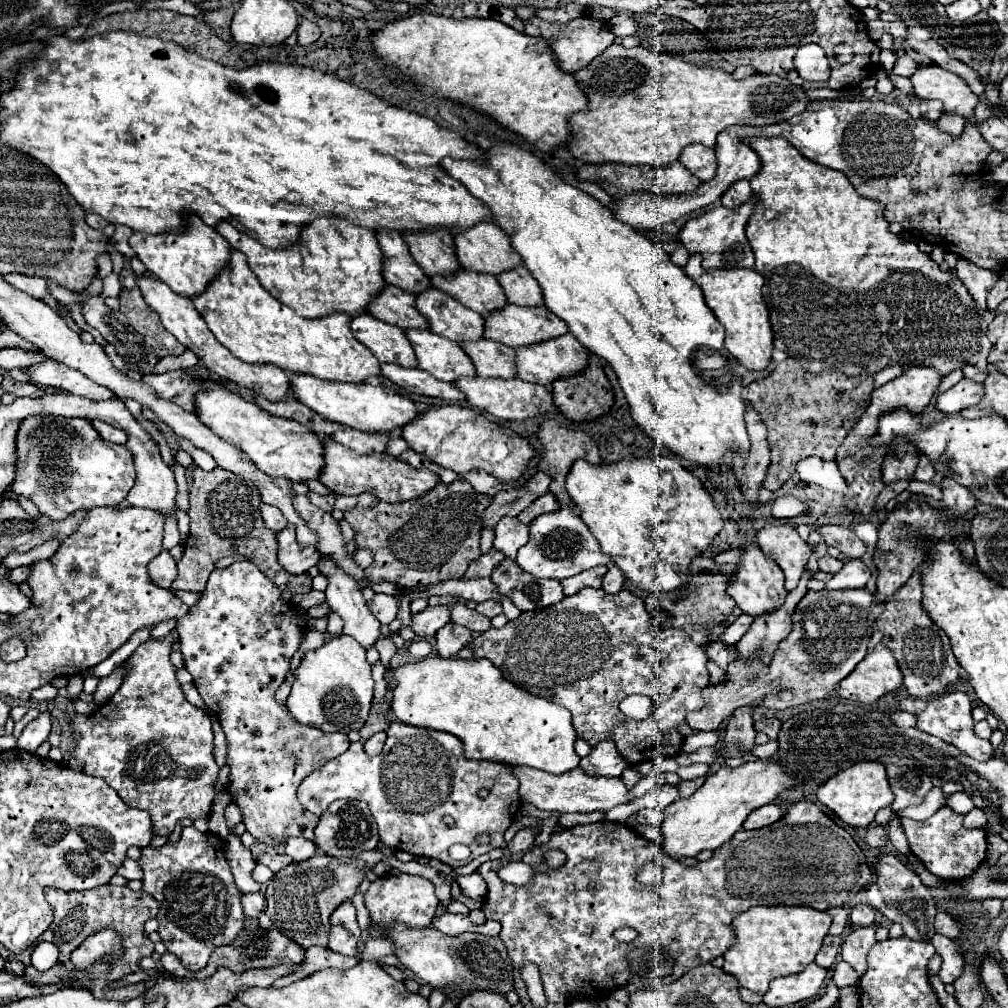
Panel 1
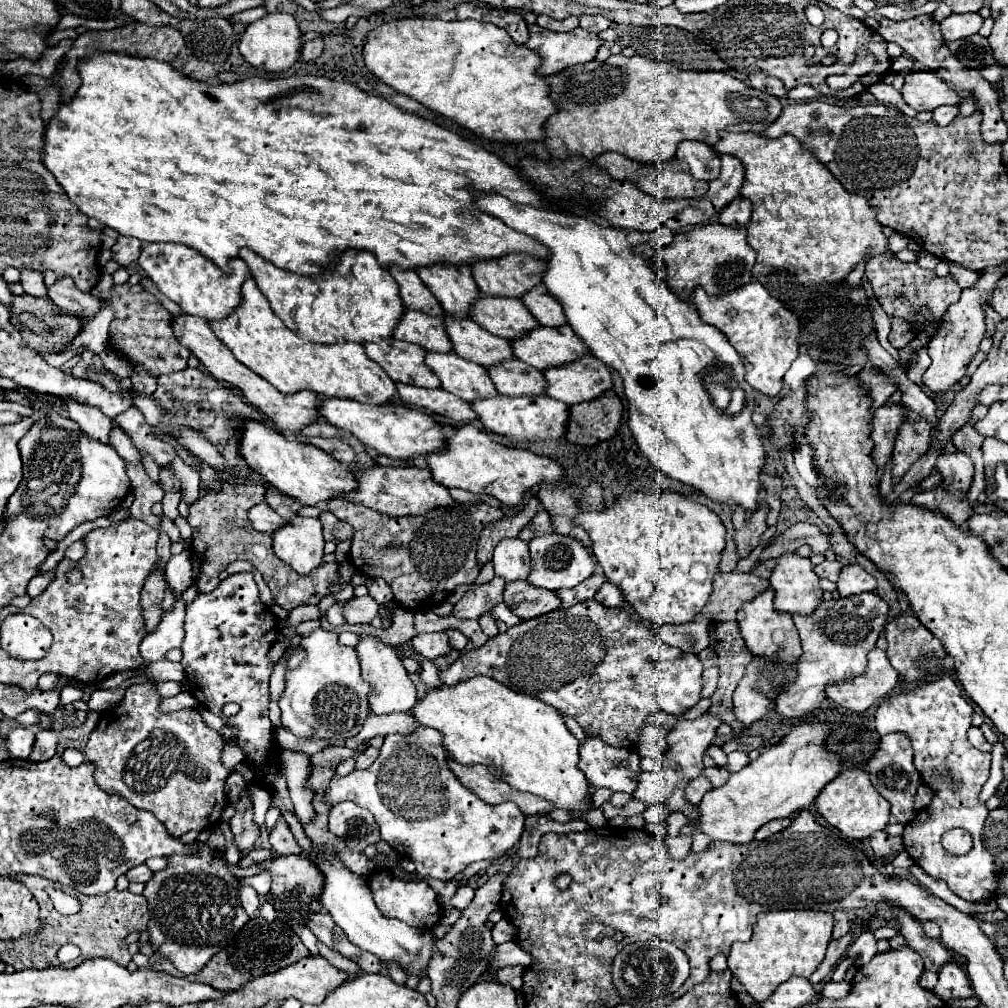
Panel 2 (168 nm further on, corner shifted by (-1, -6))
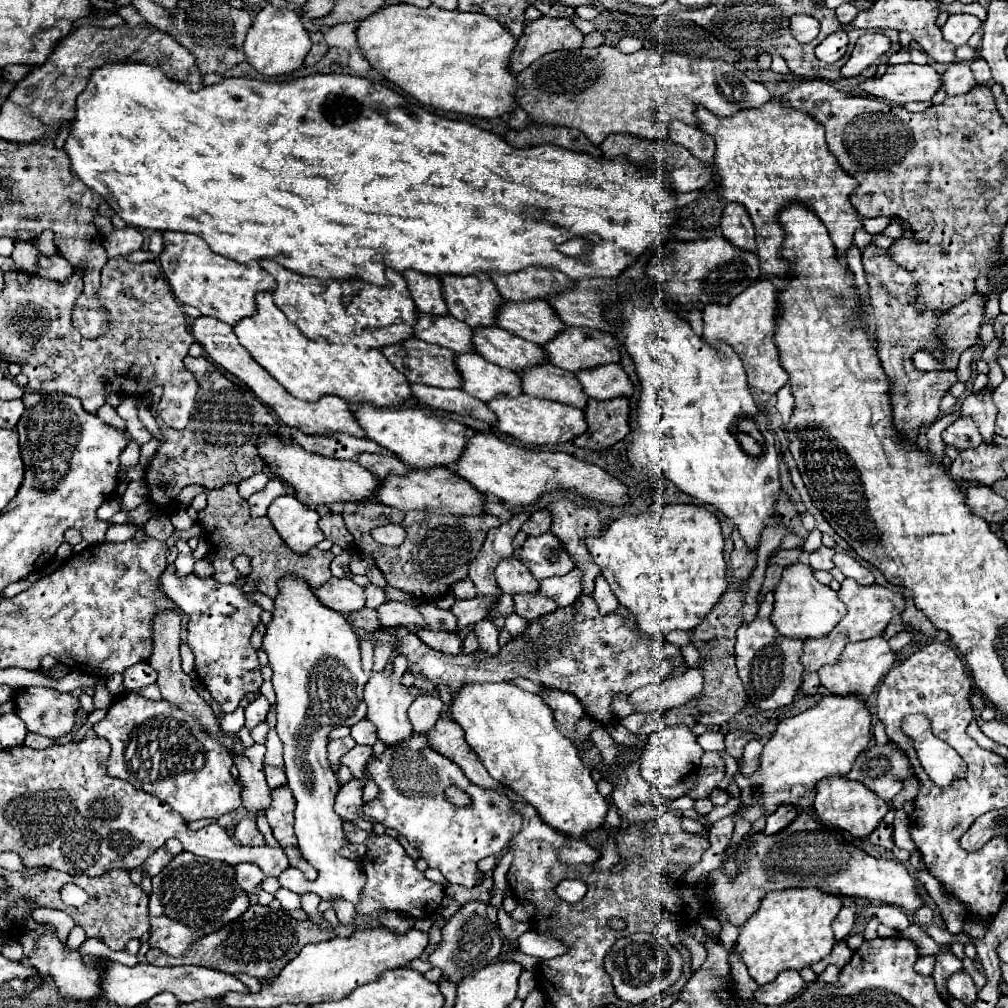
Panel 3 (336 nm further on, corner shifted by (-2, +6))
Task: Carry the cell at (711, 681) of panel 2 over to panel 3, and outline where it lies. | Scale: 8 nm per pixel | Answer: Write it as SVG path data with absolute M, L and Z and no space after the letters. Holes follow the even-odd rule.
M690 668L688 672L674 676L666 682L652 684L640 688L628 696L628 702L634 704L634 712L654 712L660 708L676 708L688 702L690 698L702 692L704 678L698 668Z

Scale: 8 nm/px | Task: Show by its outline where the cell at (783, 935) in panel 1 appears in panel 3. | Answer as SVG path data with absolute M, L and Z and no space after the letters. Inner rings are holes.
M816 888L768 892L768 896L764 896L764 900L762 900L760 910L756 914L752 914L740 928L740 936L738 936L738 944L736 944L736 950L740 952L742 960L746 962L750 976L762 986L762 984L772 982L778 976L778 972L782 972L782 970L802 970L802 968L826 958L832 952L832 946L836 942L830 924L838 916L840 908L842 908L842 900L838 896L820 892Z

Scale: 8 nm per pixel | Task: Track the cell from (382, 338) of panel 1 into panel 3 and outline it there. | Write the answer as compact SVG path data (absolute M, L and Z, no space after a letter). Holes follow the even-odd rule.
M406 340L398 346L388 346L382 348L382 354L398 368L398 372L402 372L410 382L416 384L426 384L426 386L436 386L436 388L462 388L462 376L456 368L456 354L448 348L436 346L436 344L428 344L422 340Z

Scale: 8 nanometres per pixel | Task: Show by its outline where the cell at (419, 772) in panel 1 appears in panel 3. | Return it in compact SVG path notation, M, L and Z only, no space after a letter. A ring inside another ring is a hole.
M412 736L402 744L386 748L374 764L368 764L368 772L380 788L376 800L364 804L364 816L374 822L394 828L398 834L406 836L408 842L422 852L422 858L430 868L444 874L450 884L472 888L482 878L478 862L486 856L498 854L508 848L512 836L520 830L520 816L512 812L512 800L498 790L482 790L472 784L460 766L428 746L426 736ZM458 786L466 790L472 798L470 808L458 808L446 804L444 788Z

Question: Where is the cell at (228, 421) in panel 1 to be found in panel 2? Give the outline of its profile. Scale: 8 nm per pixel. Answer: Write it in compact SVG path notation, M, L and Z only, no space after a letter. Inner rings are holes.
M245 420L239 424L241 440L239 454L247 466L263 476L265 482L275 486L279 492L297 498L301 504L317 504L331 498L337 498L343 492L355 490L357 482L353 476L353 466L337 462L333 456L299 440L287 440L281 432L273 430L267 422Z

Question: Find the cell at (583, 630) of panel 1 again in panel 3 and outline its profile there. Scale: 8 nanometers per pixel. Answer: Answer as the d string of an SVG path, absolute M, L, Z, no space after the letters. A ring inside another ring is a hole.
M582 596L572 606L558 608L548 616L532 620L526 632L502 646L500 654L494 658L482 654L480 650L474 656L450 656L444 652L436 652L404 626L390 630L380 628L374 632L372 640L378 644L390 644L398 654L406 656L406 670L414 676L424 676L434 684L446 684L452 690L462 684L508 682L516 676L524 676L544 688L570 692L580 700L580 704L584 704L586 714L602 726L612 722L610 702L616 692L630 694L636 688L662 682L664 676L674 668L684 666L678 646L666 640L662 642L642 636L616 612L600 616L592 596Z

